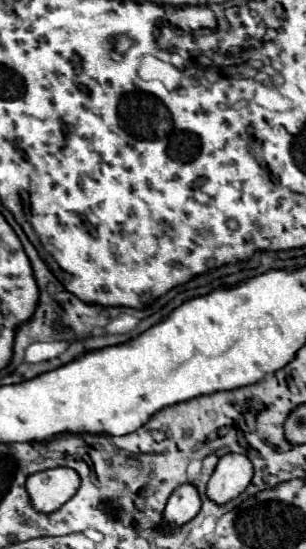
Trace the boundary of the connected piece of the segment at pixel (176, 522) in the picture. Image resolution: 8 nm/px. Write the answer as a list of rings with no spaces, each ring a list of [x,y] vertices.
[[[181,485],[177,487],[163,511],[163,521],[161,521],[161,531],[165,529],[179,529],[185,523],[189,523],[201,509],[201,499],[199,493],[193,485]]]

